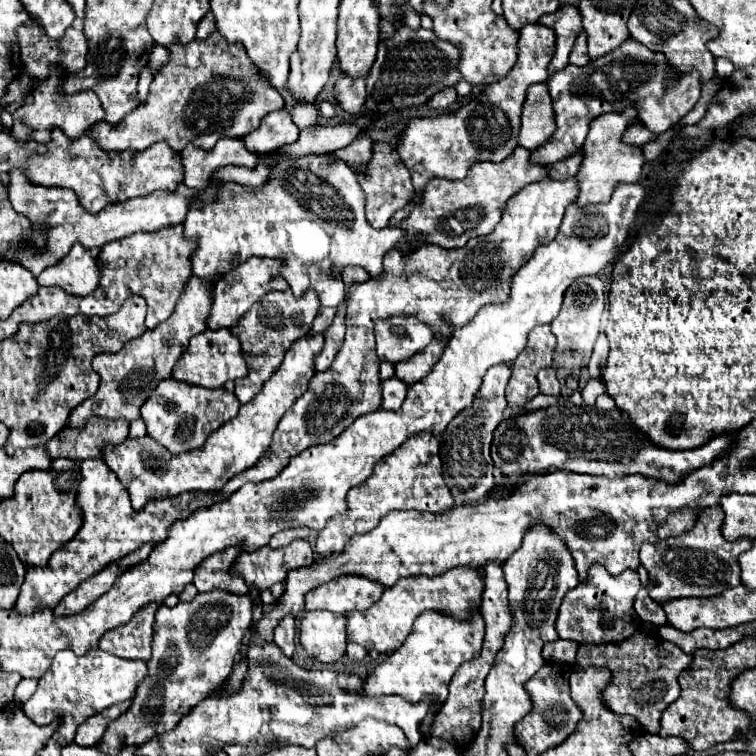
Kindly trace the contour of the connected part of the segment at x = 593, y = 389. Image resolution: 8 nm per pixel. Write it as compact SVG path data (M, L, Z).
M590 379L590 381L586 383L586 387L582 389L582 403L584 403L584 405L594 403L594 399L596 399L600 393L604 393L604 383L602 383L602 379Z

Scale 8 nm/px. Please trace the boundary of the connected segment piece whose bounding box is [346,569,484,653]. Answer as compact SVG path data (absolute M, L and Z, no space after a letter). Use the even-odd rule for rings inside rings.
M450 569L440 577L400 579L396 585L386 587L380 601L370 609L346 613L348 641L362 645L366 651L372 651L372 649L376 649L378 653L394 651L404 643L404 637L412 631L414 619L424 609L440 609L450 613L452 617L464 619L470 605L480 605L482 591L484 591L484 581L480 573L472 573L472 569Z

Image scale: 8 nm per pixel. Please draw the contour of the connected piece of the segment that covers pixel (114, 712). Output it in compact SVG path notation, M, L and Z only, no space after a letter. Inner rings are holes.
M124 701L120 705L108 707L104 709L104 713L96 713L92 717L88 717L88 721L84 721L74 737L74 743L80 747L92 747L96 741L100 741L100 737L104 735L104 729L108 727L110 721L114 721L116 717L120 717L126 709L128 709L130 701Z

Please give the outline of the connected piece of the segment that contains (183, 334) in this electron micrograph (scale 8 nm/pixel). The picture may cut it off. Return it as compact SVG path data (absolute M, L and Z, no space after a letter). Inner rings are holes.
M190 277L174 313L164 323L128 341L124 349L120 349L120 353L114 355L104 353L96 357L96 361L92 361L92 367L96 369L96 373L100 373L100 389L94 393L94 397L72 409L66 427L80 429L88 423L90 417L102 417L112 421L124 419L128 423L140 419L140 407L144 405L148 395L156 389L160 379L172 377L172 369L184 355L190 337L206 329L212 283L214 281L196 281L196 277Z

